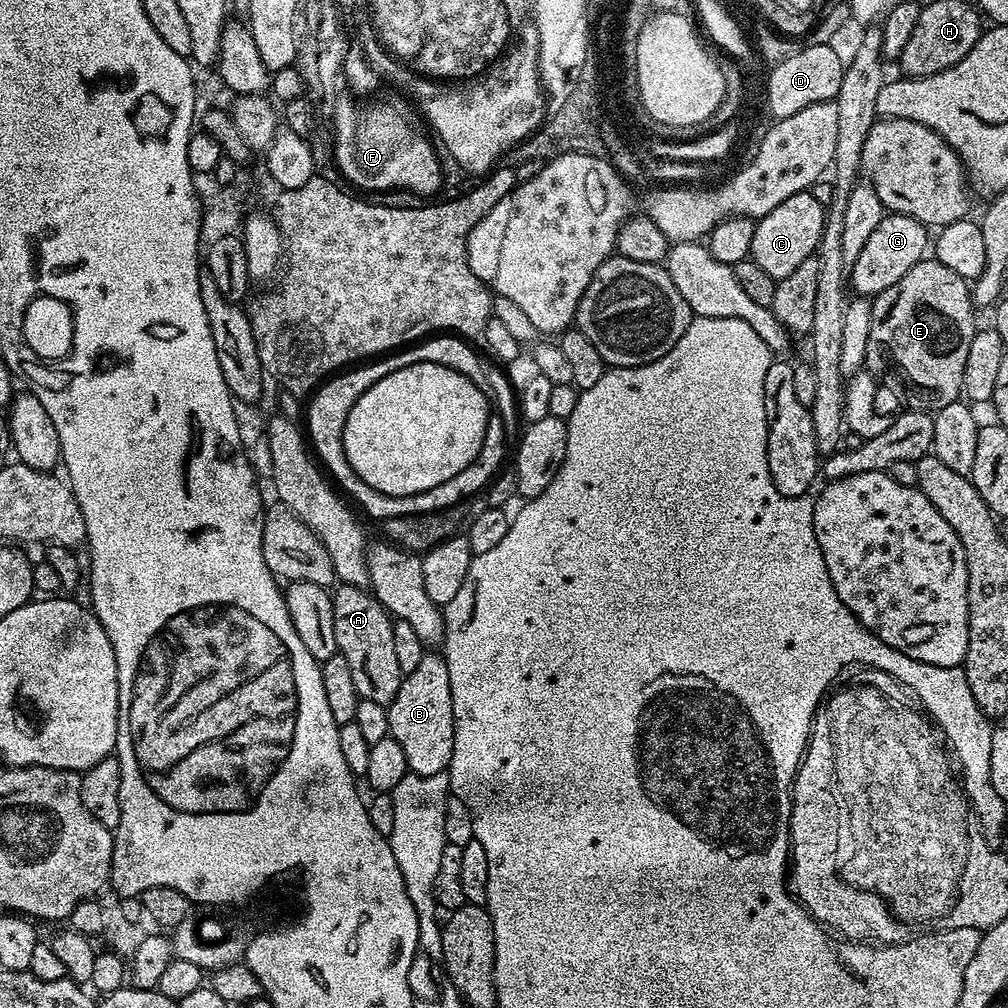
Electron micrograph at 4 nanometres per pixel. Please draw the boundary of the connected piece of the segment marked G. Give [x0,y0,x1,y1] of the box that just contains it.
[850,214,930,298]

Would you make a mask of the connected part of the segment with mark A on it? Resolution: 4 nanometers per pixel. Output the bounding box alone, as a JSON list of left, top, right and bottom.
[332,584,402,706]

